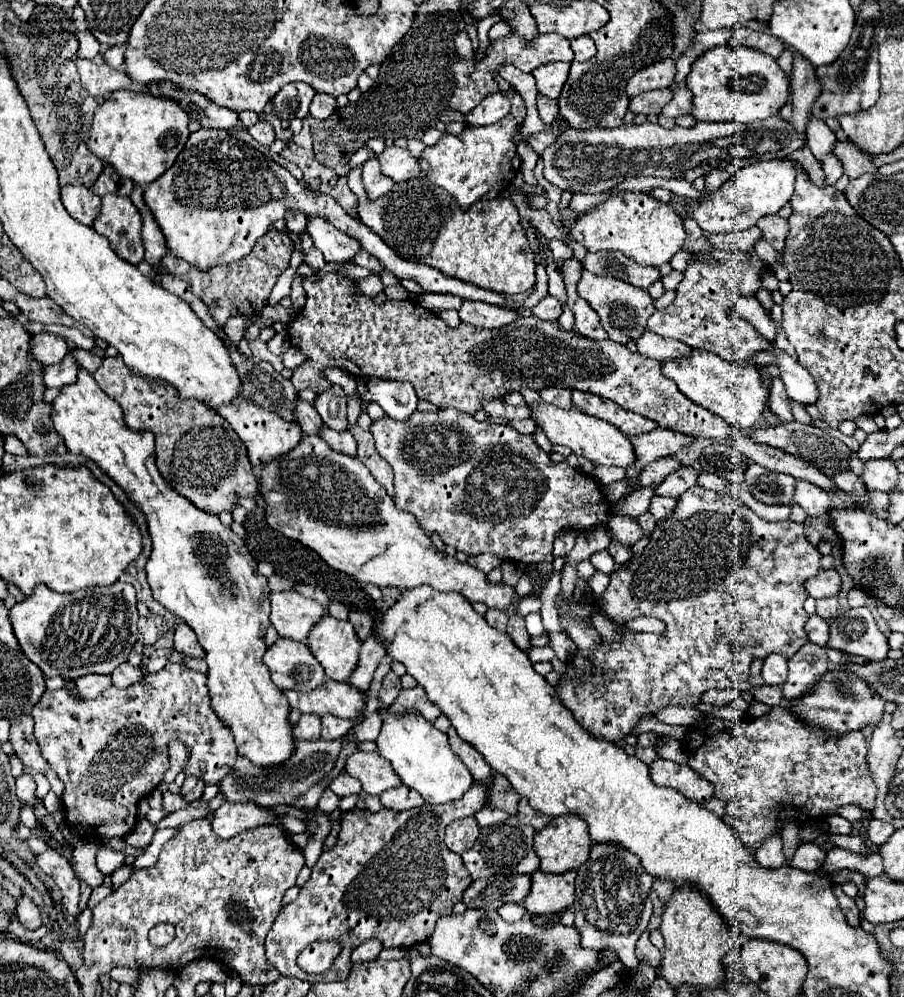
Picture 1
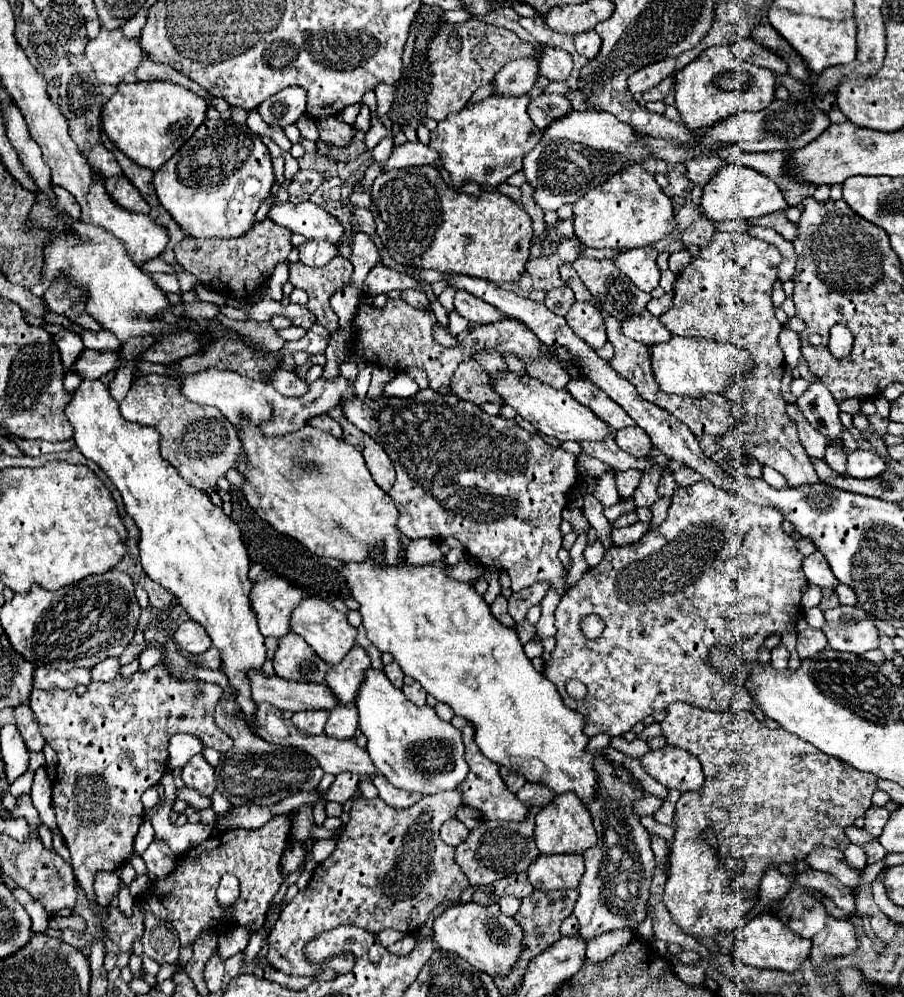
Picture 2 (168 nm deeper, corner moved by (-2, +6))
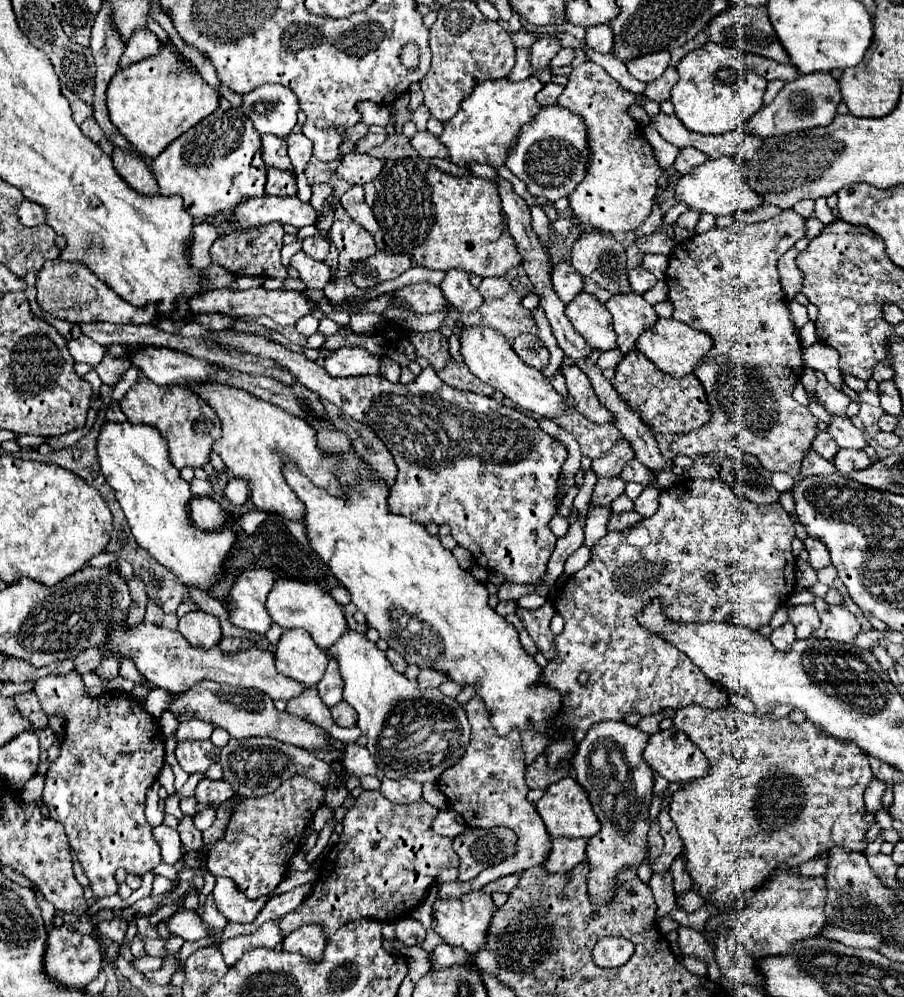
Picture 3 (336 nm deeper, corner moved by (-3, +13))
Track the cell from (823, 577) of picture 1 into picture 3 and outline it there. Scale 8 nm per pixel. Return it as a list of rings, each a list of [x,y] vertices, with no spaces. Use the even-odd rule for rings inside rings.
[[[807,538],[805,542],[805,550],[809,552],[809,564],[815,568],[815,570],[821,570],[825,566],[829,566],[829,550],[825,548],[823,542],[819,542],[817,538]]]

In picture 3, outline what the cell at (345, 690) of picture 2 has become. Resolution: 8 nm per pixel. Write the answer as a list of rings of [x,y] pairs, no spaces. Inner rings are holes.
[[[329,660],[329,666],[321,678],[321,682],[317,684],[319,690],[319,698],[323,700],[323,704],[327,708],[331,708],[333,704],[341,702],[341,694],[343,694],[343,682],[339,678],[339,666],[335,660]]]

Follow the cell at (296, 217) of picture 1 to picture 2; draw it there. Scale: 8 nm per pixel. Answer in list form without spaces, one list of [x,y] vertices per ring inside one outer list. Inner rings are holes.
[[[298,171],[296,177],[294,177],[294,181],[288,185],[290,201],[292,203],[306,201],[318,189],[318,185],[322,183],[322,179],[324,177],[318,171]]]

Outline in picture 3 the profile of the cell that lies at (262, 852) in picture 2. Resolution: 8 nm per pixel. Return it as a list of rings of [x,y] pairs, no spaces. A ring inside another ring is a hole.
[[[305,776],[285,780],[271,796],[259,800],[241,800],[231,814],[225,836],[207,852],[207,868],[213,876],[227,876],[235,882],[239,892],[255,900],[267,896],[283,880],[287,862],[297,854],[307,818],[323,804],[325,788]]]

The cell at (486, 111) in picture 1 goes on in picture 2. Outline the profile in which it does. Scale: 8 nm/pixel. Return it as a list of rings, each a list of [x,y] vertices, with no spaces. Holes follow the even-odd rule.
[[[516,59],[506,63],[502,71],[492,81],[494,95],[498,97],[518,97],[532,89],[538,79],[538,59]]]

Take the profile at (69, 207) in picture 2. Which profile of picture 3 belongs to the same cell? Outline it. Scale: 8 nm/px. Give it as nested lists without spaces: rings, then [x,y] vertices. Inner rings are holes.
[[[23,200],[19,204],[19,210],[17,210],[17,216],[19,216],[19,222],[25,224],[25,226],[39,226],[45,222],[45,212],[39,204],[33,204],[29,200]]]

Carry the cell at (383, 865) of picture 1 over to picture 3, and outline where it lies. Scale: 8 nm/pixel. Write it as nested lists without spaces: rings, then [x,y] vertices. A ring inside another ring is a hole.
[[[383,778],[381,792],[363,790],[345,812],[339,844],[323,858],[313,894],[281,918],[283,934],[287,936],[299,926],[315,922],[323,926],[325,936],[331,936],[339,926],[357,918],[395,922],[409,916],[437,882],[437,874],[443,868],[459,866],[453,840],[431,830],[437,812],[437,808],[421,800],[421,784],[409,778]]]

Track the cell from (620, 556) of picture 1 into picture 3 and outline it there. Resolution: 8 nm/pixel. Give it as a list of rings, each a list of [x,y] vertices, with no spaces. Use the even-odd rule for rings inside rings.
[[[611,512],[611,518],[607,522],[607,530],[625,530],[625,528],[631,528],[633,524],[637,524],[641,520],[641,516],[637,512]]]

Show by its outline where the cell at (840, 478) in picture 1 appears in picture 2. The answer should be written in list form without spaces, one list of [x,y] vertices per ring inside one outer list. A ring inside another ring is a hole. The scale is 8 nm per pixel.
[[[828,445],[826,449],[826,457],[824,461],[840,475],[846,475],[846,453],[840,449],[840,447],[834,447],[834,445]]]

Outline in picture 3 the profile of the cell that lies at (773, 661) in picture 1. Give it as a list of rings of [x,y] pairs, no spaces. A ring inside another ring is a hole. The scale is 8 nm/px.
[[[785,622],[783,626],[775,628],[769,638],[771,638],[771,642],[773,642],[775,648],[779,648],[779,650],[789,650],[791,644],[795,642],[795,638],[797,638],[797,636],[795,636],[795,626],[793,626],[791,622]]]

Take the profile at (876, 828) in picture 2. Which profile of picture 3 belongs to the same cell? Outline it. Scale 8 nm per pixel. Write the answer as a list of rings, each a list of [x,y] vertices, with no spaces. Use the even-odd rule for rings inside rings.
[[[871,780],[871,786],[867,786],[867,792],[865,792],[867,810],[877,812],[881,808],[881,798],[883,798],[885,788],[887,788],[887,784],[883,784],[883,780]]]

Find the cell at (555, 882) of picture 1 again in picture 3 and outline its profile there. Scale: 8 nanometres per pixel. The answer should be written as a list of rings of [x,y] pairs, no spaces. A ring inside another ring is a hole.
[[[559,838],[553,840],[549,858],[543,862],[547,872],[567,872],[585,858],[585,838]]]

